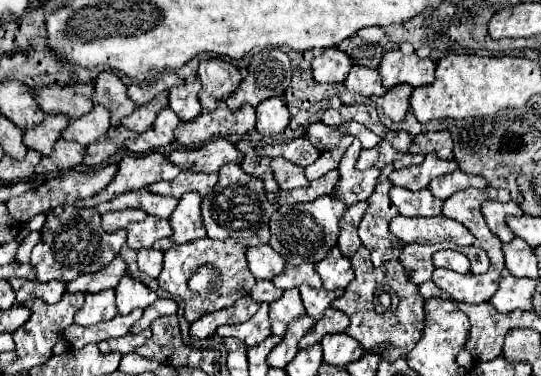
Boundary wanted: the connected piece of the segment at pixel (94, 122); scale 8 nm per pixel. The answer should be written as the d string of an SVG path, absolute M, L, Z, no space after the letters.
M93 106L93 110L87 112L85 116L77 120L69 120L69 128L65 128L61 136L65 140L73 140L83 146L89 146L91 142L101 138L109 130L109 126L111 126L109 110L105 106Z

